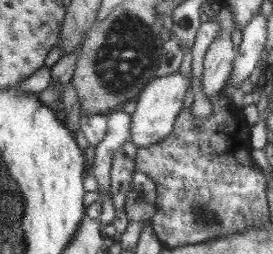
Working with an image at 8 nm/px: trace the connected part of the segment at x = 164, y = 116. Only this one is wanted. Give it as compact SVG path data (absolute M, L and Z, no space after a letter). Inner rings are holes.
M179 71L167 76L153 78L140 92L131 116L130 141L137 147L146 147L164 139L175 127L190 80Z

